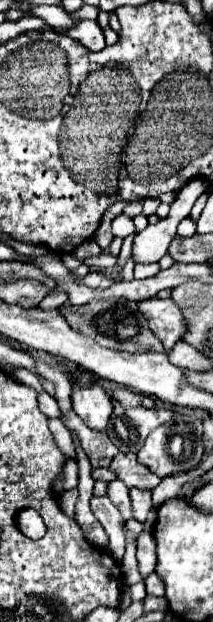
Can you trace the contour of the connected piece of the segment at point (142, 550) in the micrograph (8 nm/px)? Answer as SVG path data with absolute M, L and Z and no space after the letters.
M141 533L137 537L137 561L139 561L139 573L143 579L147 579L155 571L157 555L155 555L155 541L151 533Z

